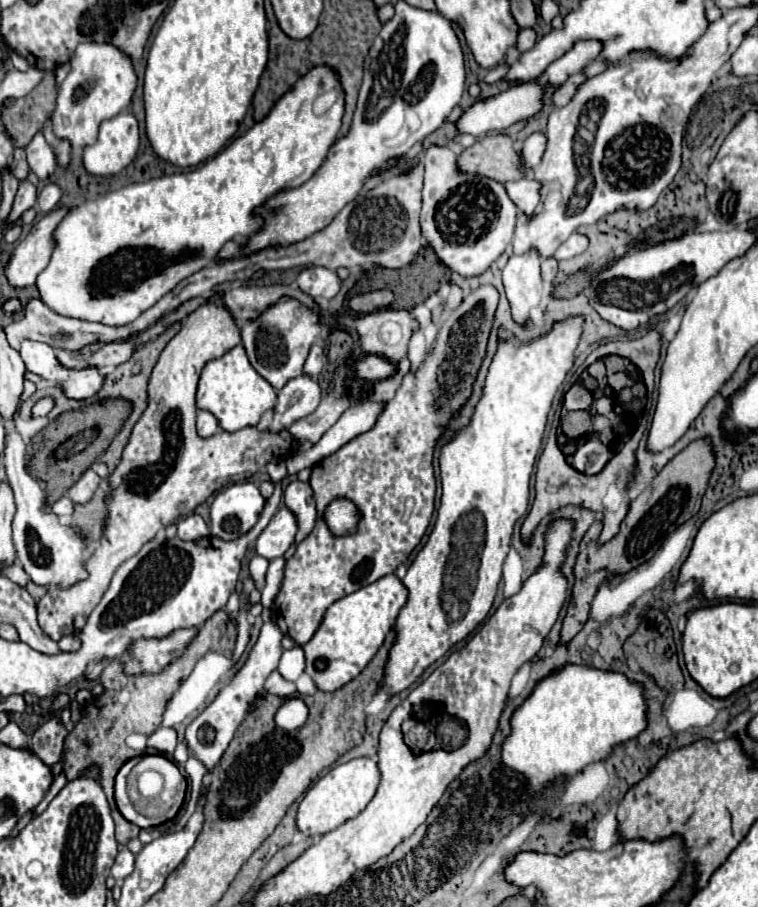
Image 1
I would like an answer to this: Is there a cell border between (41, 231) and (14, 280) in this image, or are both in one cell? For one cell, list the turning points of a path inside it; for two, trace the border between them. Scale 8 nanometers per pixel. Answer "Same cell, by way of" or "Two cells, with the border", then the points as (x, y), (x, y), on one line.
Same cell, by way of (14, 276)

